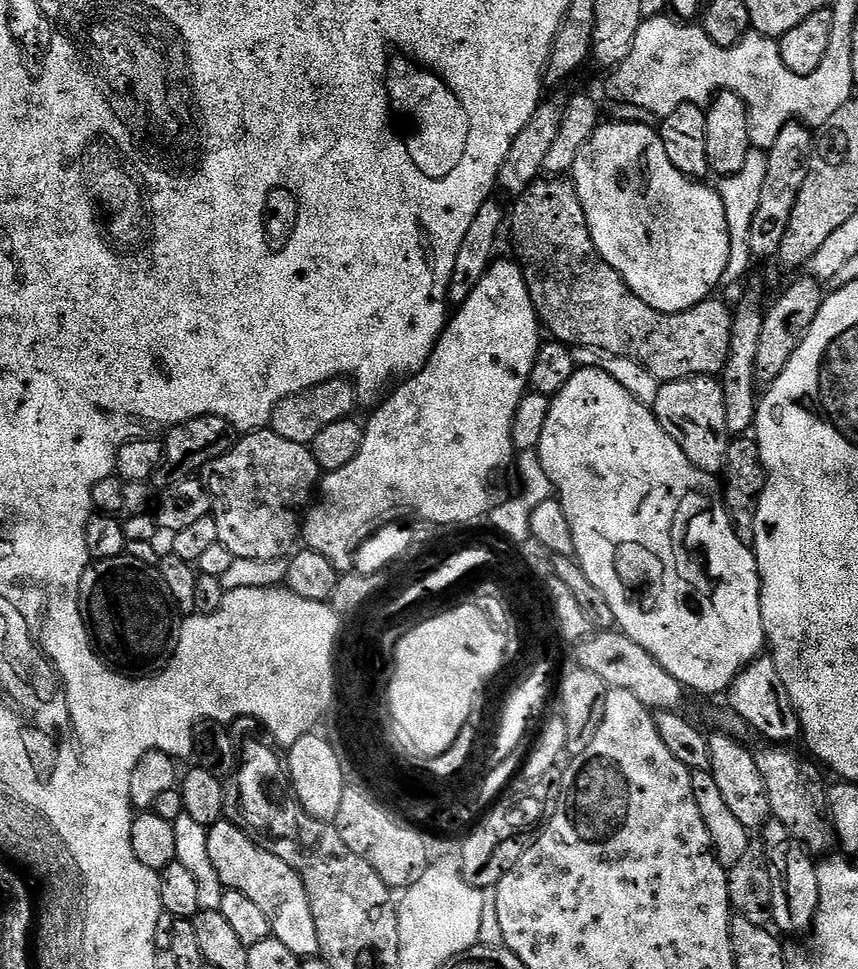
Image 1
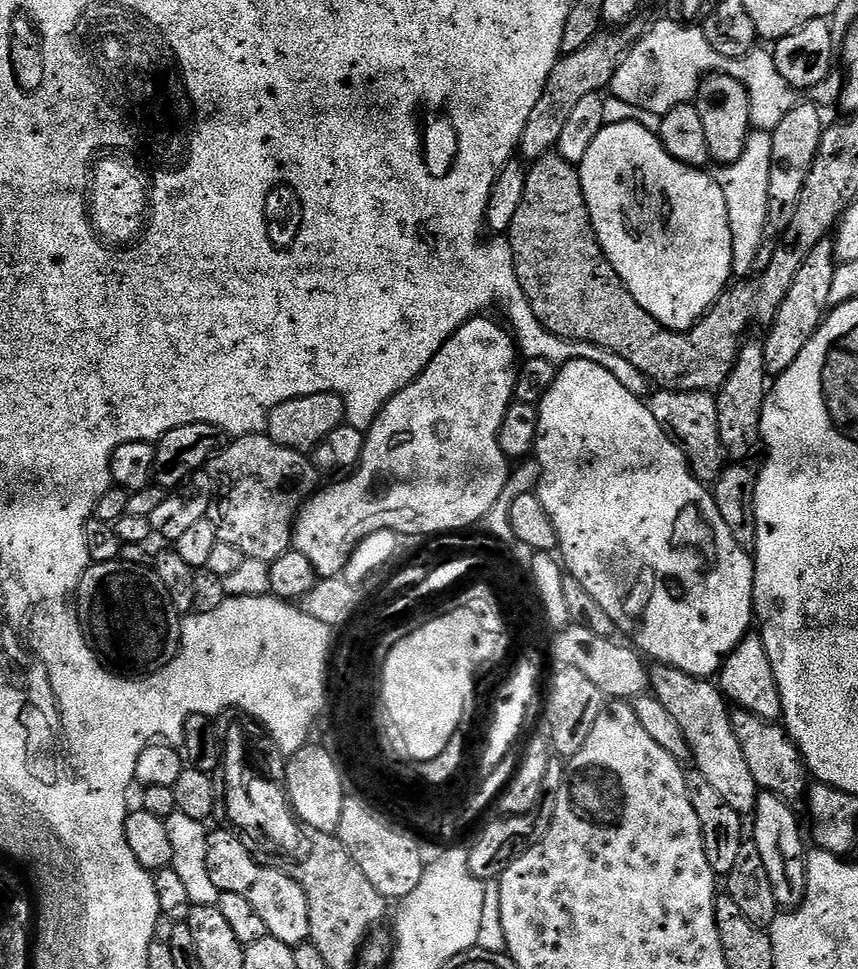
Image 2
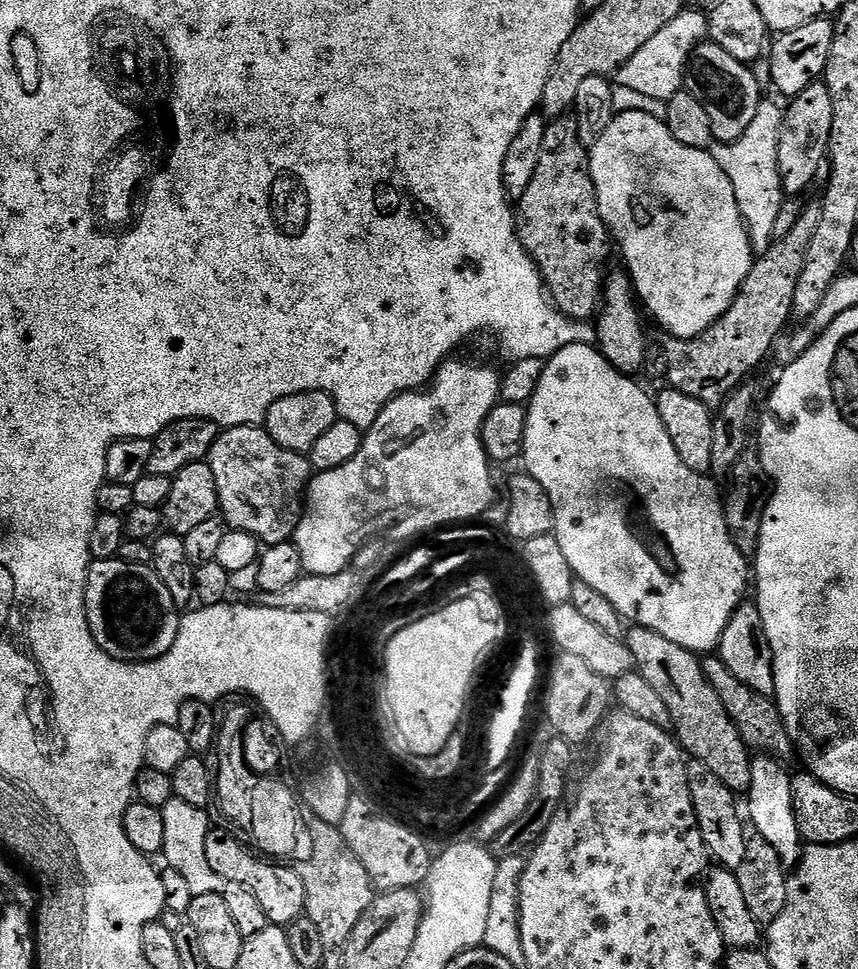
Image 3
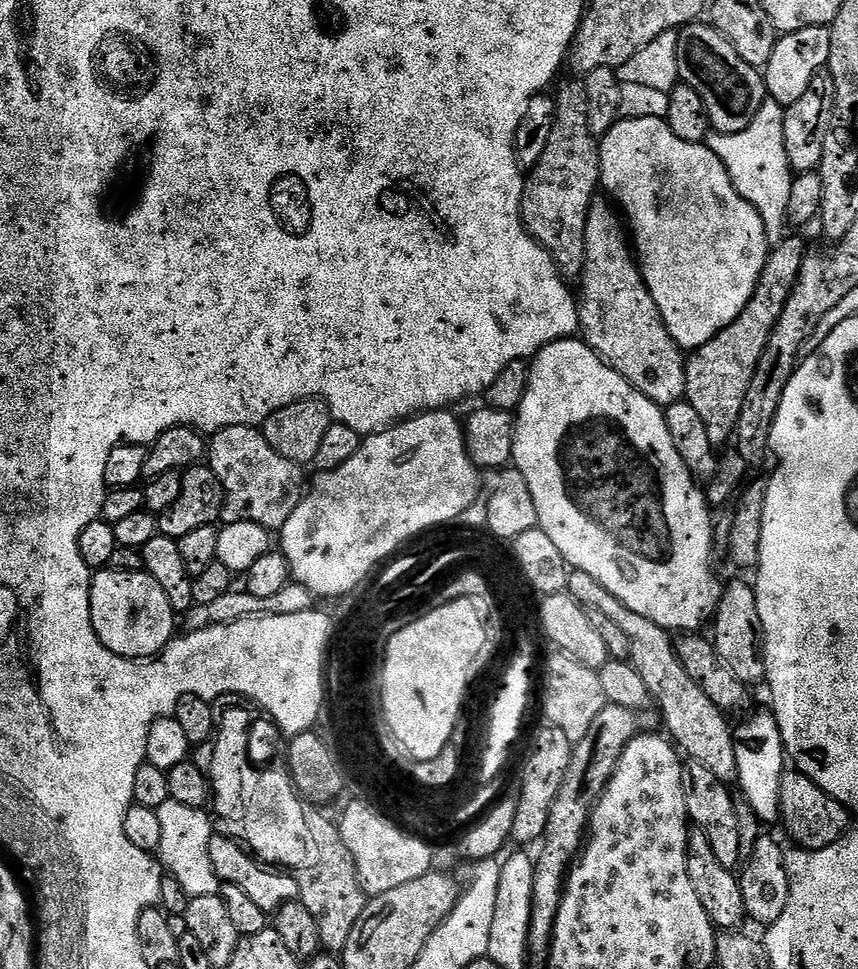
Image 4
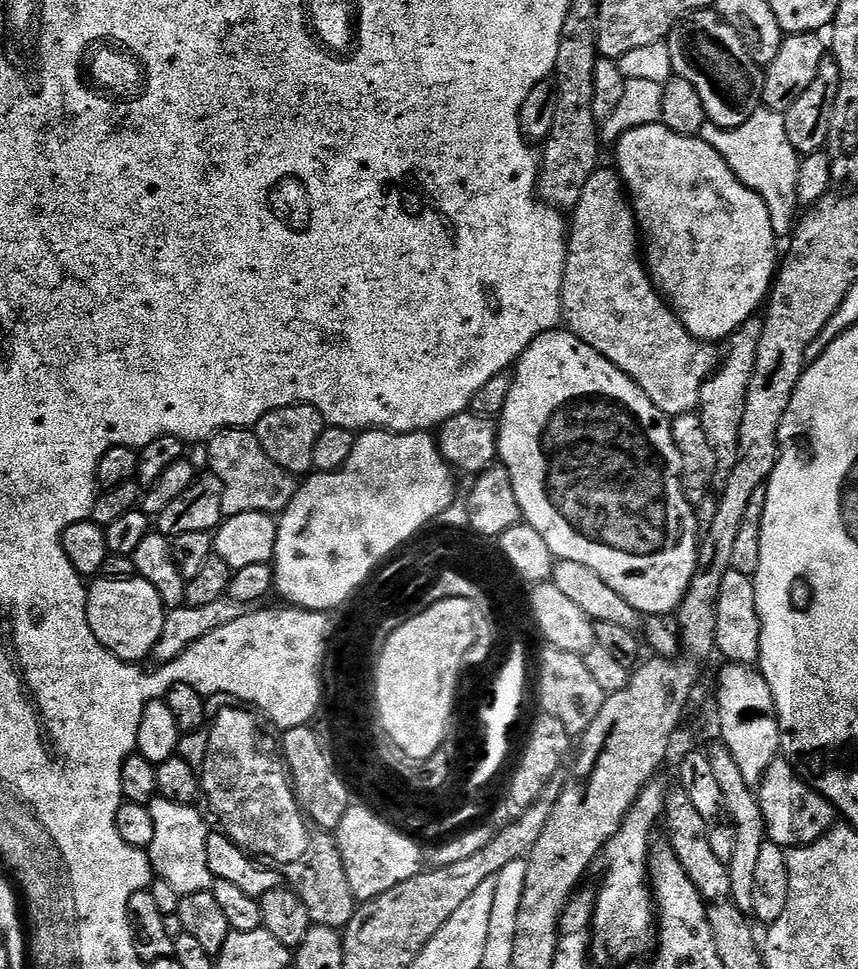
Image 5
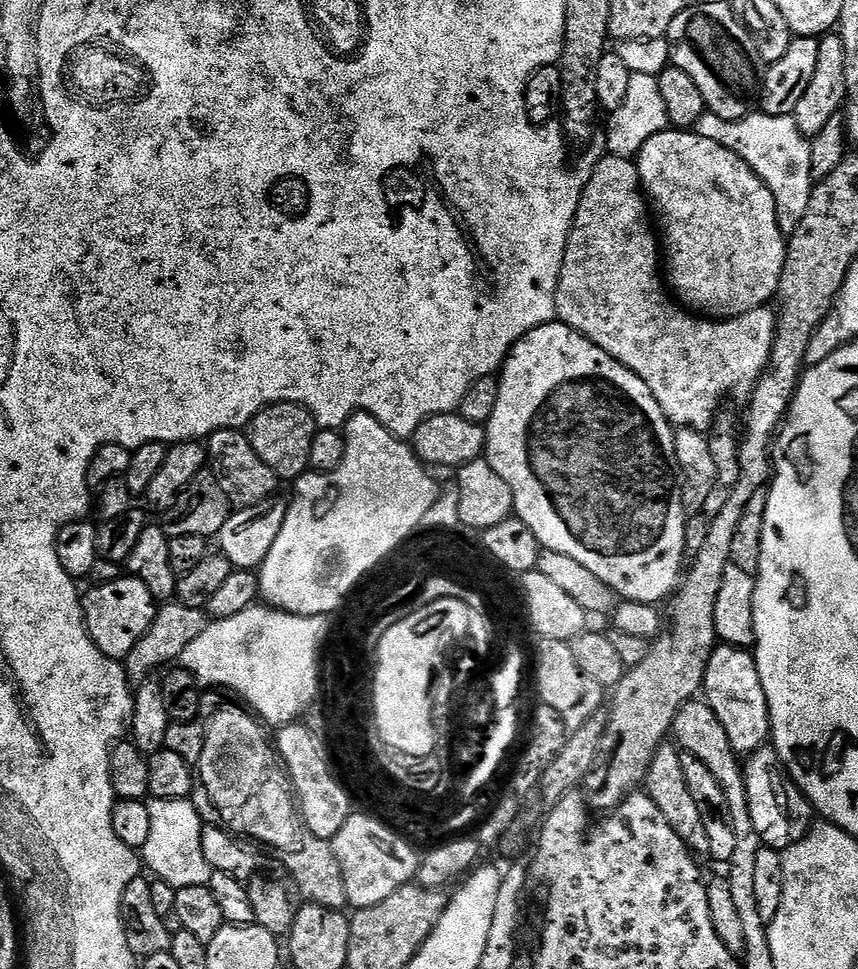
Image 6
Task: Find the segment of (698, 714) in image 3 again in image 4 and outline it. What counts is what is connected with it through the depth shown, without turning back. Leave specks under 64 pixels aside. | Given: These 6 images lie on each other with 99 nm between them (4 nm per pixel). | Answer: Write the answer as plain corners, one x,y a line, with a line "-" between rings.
575,570
568,573
567,595
580,603
580,607
585,610
602,610
606,618
611,618
615,624
626,633
626,638
630,641
632,651
631,663
642,674
648,687
648,695
653,701
660,703
660,710
664,714
664,724
668,727
667,735
674,741
675,747
689,761
701,764
705,773
716,777
721,782
736,780
736,755
734,746
736,737
733,725
728,725
729,717
686,674
686,666
676,653
676,645
673,637
667,628
658,626
658,622
650,622
650,618
642,618
642,614
634,614
630,606
622,606
602,582
590,578
590,574

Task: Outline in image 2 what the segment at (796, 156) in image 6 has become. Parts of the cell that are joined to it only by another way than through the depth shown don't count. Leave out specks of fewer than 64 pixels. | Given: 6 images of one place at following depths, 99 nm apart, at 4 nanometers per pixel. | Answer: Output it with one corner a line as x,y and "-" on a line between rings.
753,130
748,133
748,141
744,143
742,158
738,158
738,162
733,164
723,165
718,172
722,194
726,194
726,210
732,235
732,274
736,278
748,278
753,275
751,267
754,257
768,228
771,153
771,131

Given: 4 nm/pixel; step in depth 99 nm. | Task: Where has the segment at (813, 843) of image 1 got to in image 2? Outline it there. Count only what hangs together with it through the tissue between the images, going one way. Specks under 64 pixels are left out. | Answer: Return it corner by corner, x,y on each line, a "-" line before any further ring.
740,710
733,715
732,724
736,728
742,754
746,754
746,760
750,762
757,785
761,789
783,796
789,802
796,802
799,796
801,799
810,787
810,780
806,775
804,755
800,753
800,747
789,736
783,723
764,720
753,712

